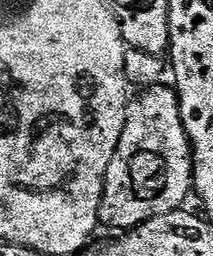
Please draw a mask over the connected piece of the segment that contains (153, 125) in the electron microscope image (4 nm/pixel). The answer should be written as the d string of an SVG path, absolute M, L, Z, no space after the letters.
M145 87L140 97L133 99L128 105L126 126L121 132L120 141L114 150L114 158L110 158L110 166L106 166L104 189L100 199L99 223L108 228L129 230L146 222L156 215L179 209L192 186L192 144L188 141L186 130L180 117L180 99L176 96L175 87Z

